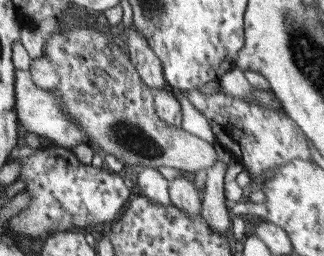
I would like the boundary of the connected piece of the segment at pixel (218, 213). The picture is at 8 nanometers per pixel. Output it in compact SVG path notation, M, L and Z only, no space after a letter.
M217 157L217 162L209 170L205 170L207 182L200 196L202 218L218 231L219 235L227 237L232 216L223 189L225 169L225 163Z

